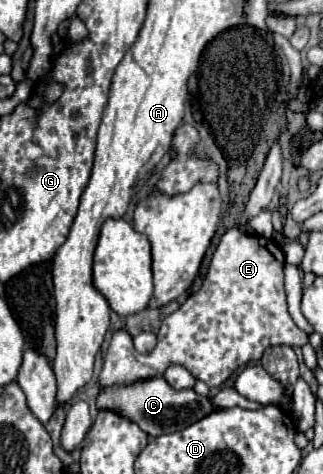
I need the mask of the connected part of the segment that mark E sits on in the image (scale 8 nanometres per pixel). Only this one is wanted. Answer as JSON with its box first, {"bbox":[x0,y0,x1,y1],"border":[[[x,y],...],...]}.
{"bbox":[99,228,307,387],"border":[[[237,228],[227,230],[213,253],[201,289],[163,319],[157,347],[151,353],[139,355],[127,331],[113,335],[99,375],[101,387],[131,385],[161,377],[169,365],[183,365],[195,379],[205,381],[209,387],[219,387],[239,367],[259,361],[271,345],[303,347],[307,333],[295,325],[287,311],[283,267],[285,255],[273,239],[245,234]]]}

